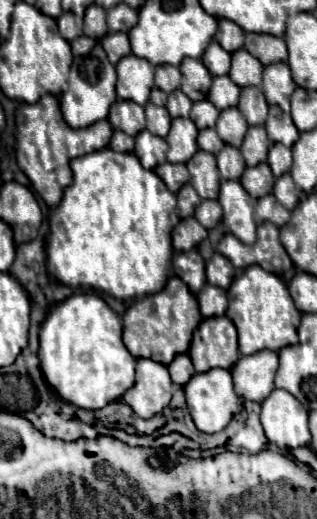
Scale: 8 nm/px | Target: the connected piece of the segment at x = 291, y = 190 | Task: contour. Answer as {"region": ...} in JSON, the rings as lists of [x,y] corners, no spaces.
{"region":[[[284,173],[280,179],[276,179],[276,185],[274,185],[274,197],[284,205],[288,207],[288,211],[292,211],[298,201],[300,201],[300,195],[298,195],[298,189],[292,181],[292,177],[288,173]]]}

